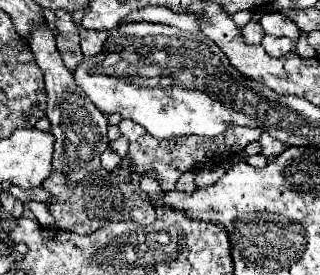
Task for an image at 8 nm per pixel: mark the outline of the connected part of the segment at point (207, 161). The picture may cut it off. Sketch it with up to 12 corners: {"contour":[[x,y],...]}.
{"contour":[[132,120],[130,140],[136,172],[156,170],[172,190],[184,170],[220,166],[262,130],[228,126],[213,139],[156,140]]}

